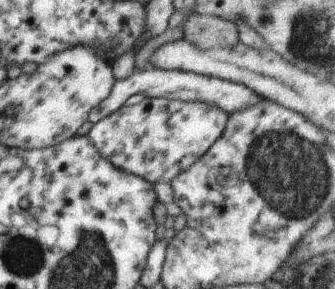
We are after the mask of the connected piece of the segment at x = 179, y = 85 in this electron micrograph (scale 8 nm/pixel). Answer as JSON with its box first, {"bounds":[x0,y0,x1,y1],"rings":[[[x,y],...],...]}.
{"bounds":[88,66,262,123],"rings":[[[147,66],[144,71],[134,71],[133,74],[121,81],[116,81],[107,99],[104,99],[97,107],[94,107],[88,115],[91,123],[100,122],[109,117],[114,111],[124,105],[125,101],[137,93],[145,93],[147,98],[167,98],[184,102],[203,102],[222,109],[228,117],[235,112],[250,108],[257,104],[262,96],[256,94],[246,85],[216,77],[184,72],[183,70],[162,70]]]}

